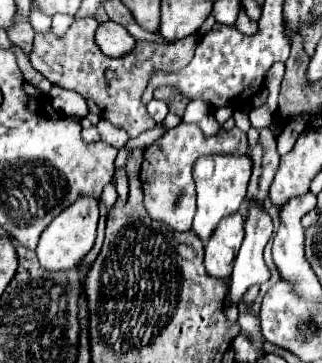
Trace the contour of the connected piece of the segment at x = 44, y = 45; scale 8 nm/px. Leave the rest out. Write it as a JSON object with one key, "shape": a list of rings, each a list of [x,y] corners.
{"shape":[[[81,18],[71,24],[63,38],[55,38],[49,34],[37,34],[35,46],[31,54],[33,68],[43,74],[51,84],[57,84],[67,90],[79,92],[89,106],[89,112],[99,118],[109,120],[117,128],[123,128],[129,136],[139,136],[141,132],[155,126],[155,120],[147,114],[141,104],[141,94],[147,88],[151,76],[159,70],[175,72],[187,66],[193,58],[191,48],[197,46],[197,36],[187,36],[171,44],[153,44],[153,42],[137,42],[135,48],[123,58],[107,58],[101,54],[95,42],[95,30],[99,22],[95,18]]]}

